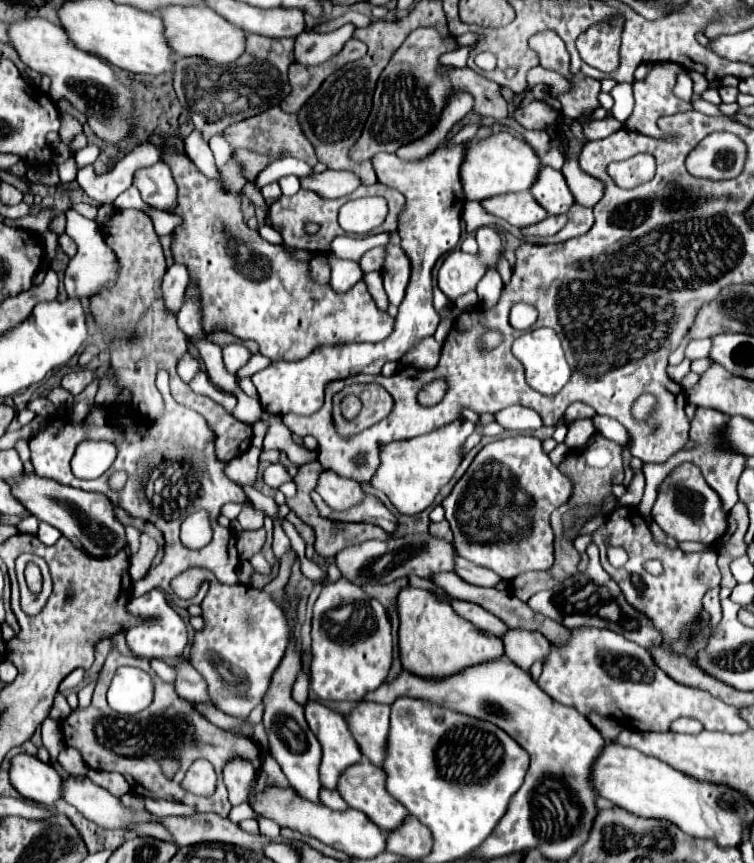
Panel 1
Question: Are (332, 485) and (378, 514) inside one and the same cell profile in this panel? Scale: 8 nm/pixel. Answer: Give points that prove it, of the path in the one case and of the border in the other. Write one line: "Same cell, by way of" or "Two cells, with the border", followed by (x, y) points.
Two cells, with the border (314, 491), (320, 494), (320, 497), (333, 510), (338, 511), (348, 510), (359, 505), (359, 502), (363, 501), (365, 494)

